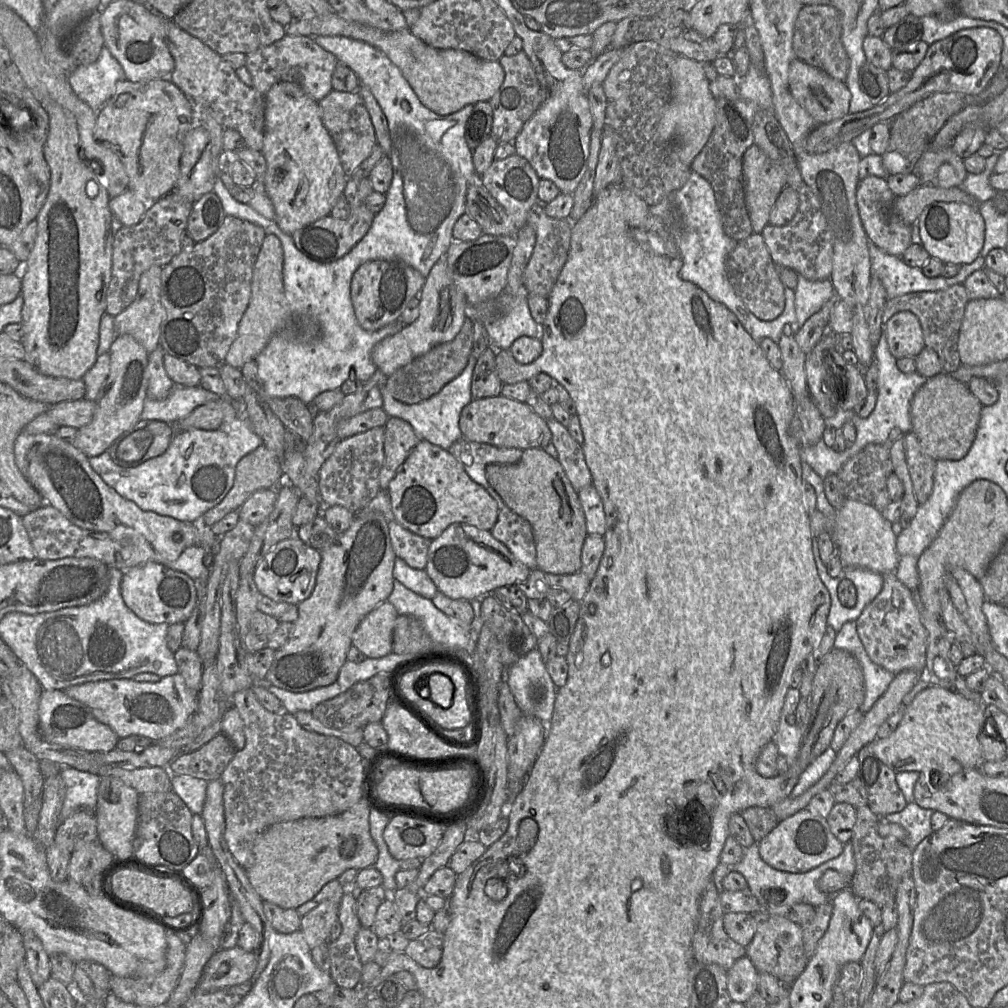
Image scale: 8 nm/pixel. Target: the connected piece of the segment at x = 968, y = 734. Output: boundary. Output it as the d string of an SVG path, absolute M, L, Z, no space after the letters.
M930 685L918 693L905 707L904 716L897 729L887 738L876 738L867 745L870 751L894 772L916 771L927 775L930 785L936 781L942 787L955 774L978 768L983 763L979 734L984 724L984 705L967 699L959 693L939 686Z

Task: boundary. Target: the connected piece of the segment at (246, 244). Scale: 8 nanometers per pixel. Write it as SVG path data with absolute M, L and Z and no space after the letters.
M226 216L222 225L214 234L202 242L195 243L192 248L182 250L168 264L163 266L161 274L161 304L164 309L164 318L160 326L159 343L165 354L170 354L178 359L195 365L198 368L219 368L223 363L225 363L226 354L237 336L239 322L245 313L250 300L254 264L265 237L266 232L260 226L234 216Z

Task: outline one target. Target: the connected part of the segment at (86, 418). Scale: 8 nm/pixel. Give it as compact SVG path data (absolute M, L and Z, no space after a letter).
M94 400L65 401L52 405L47 413L59 426L71 426L79 429L89 424L96 409Z

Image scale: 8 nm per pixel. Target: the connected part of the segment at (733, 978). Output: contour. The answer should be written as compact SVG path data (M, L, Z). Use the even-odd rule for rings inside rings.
M749 957L739 958L728 970L727 988L731 1001L746 1003L758 991L758 971Z

